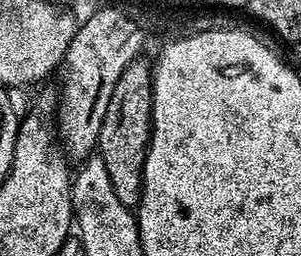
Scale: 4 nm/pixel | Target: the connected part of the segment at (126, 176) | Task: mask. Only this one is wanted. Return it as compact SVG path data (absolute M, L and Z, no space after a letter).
M135 61L120 73L116 87L112 89L112 97L108 101L108 113L102 122L100 137L96 144L97 154L101 155L104 166L108 169L108 177L112 180L112 190L124 206L137 208L142 199L142 166L146 160L146 146L150 144L150 117L152 100L150 85L152 67L149 62Z

